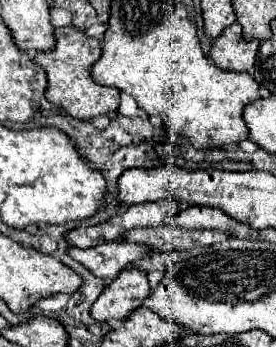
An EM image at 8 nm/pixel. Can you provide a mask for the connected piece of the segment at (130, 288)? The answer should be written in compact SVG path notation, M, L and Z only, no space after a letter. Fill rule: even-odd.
M130 266L102 290L90 308L90 314L98 322L122 322L132 310L140 308L148 294L150 284L146 280L146 272L142 268Z

